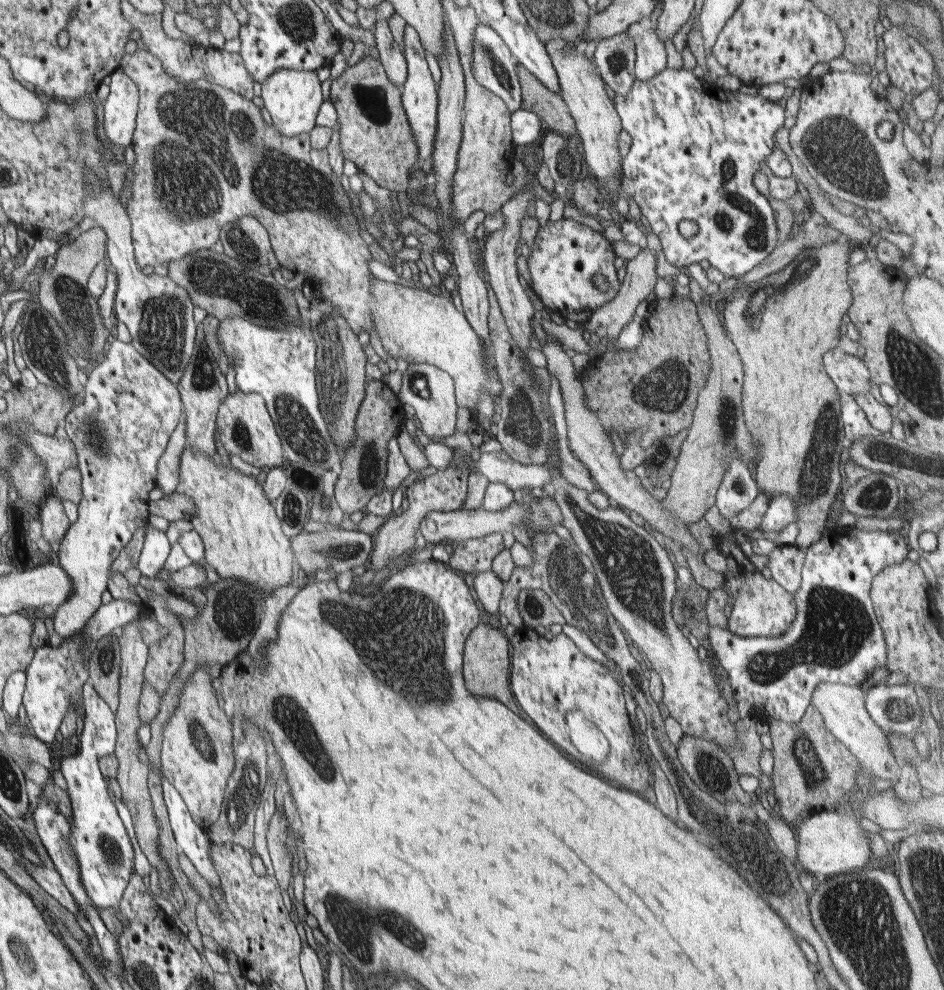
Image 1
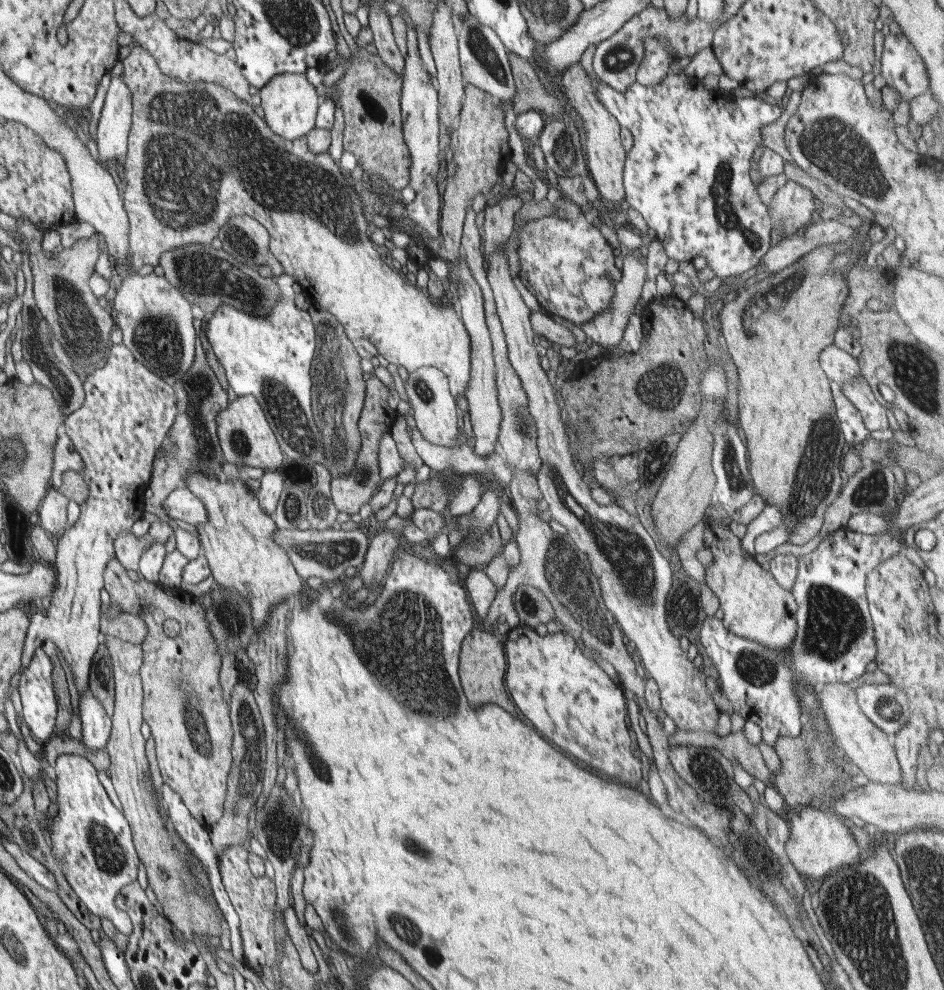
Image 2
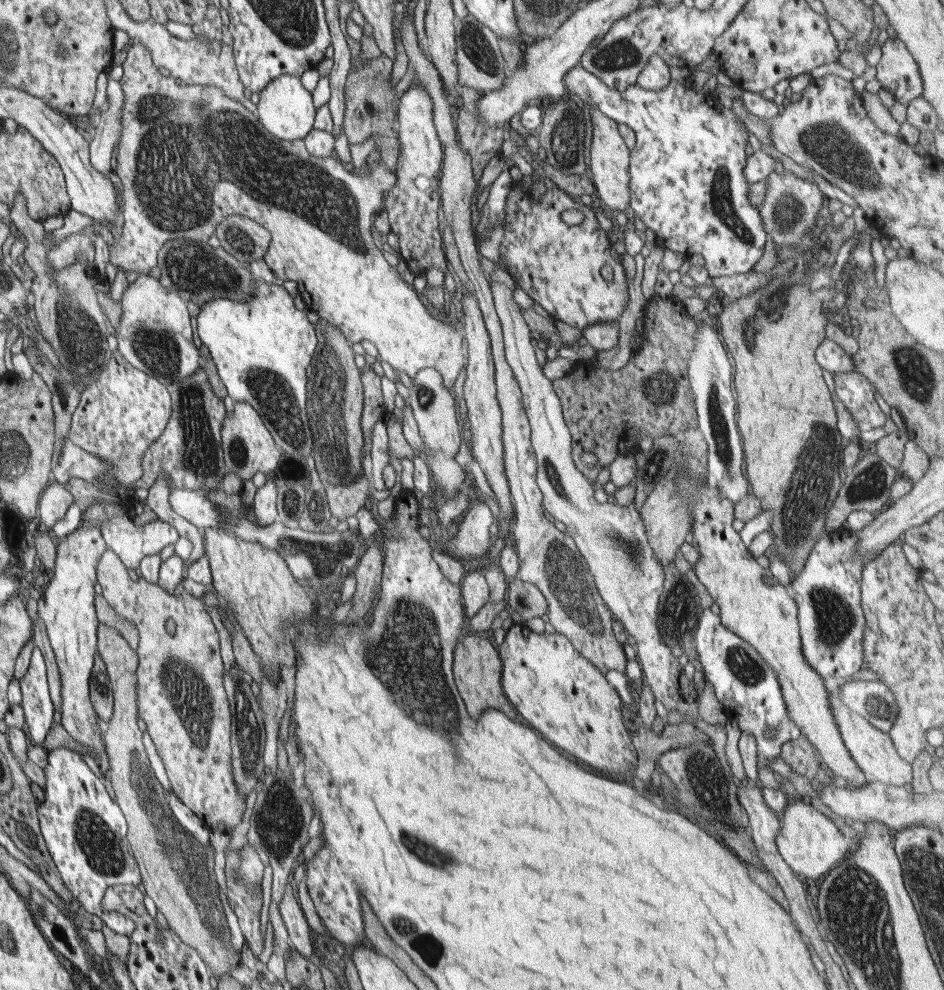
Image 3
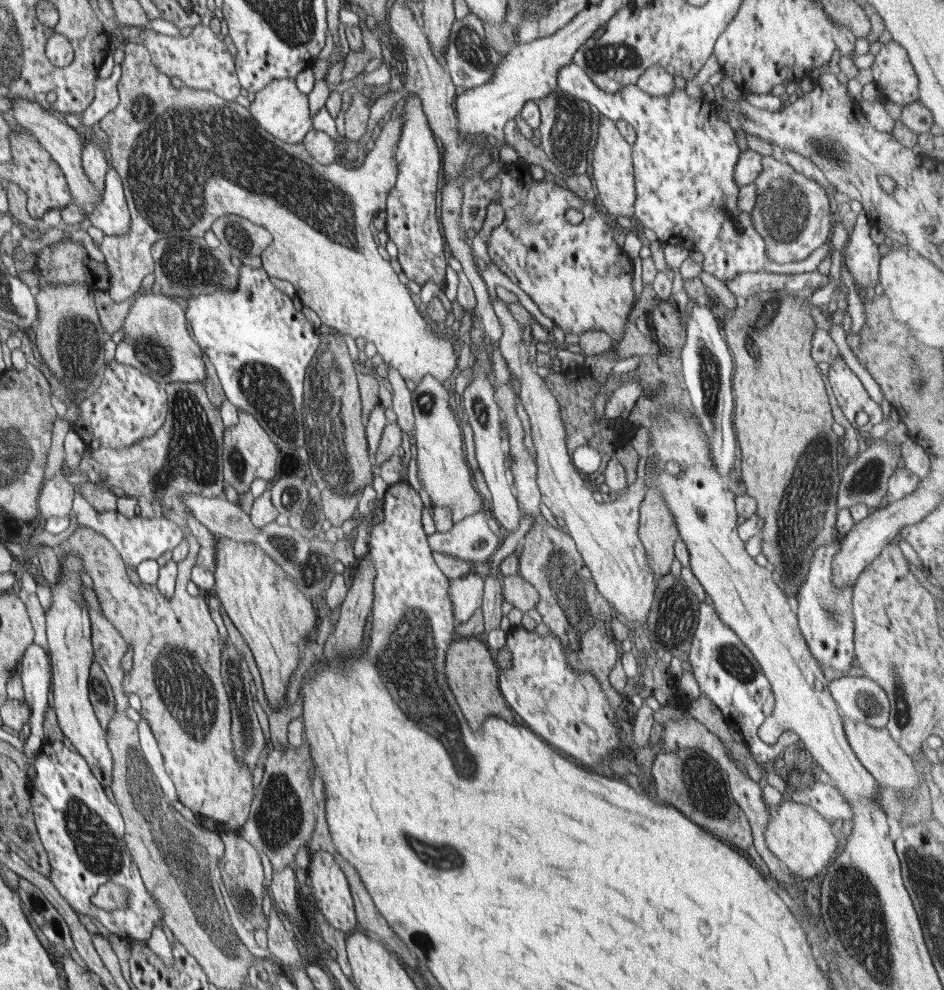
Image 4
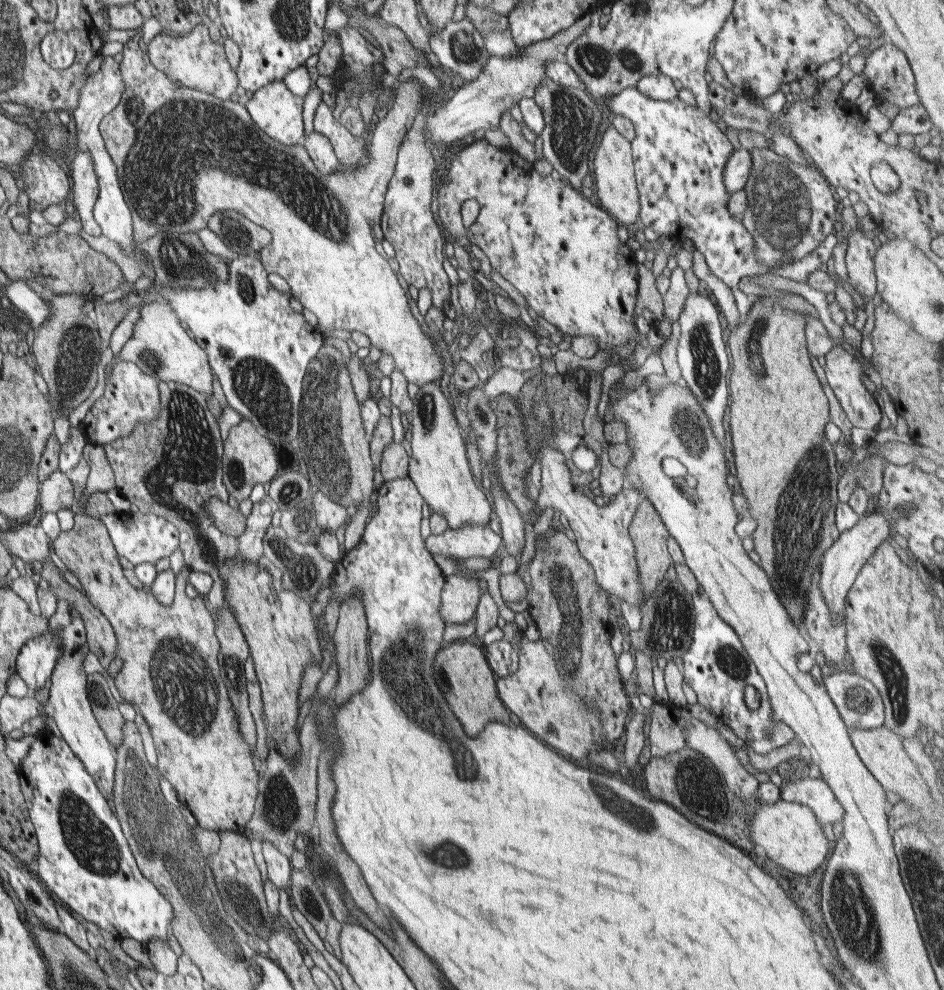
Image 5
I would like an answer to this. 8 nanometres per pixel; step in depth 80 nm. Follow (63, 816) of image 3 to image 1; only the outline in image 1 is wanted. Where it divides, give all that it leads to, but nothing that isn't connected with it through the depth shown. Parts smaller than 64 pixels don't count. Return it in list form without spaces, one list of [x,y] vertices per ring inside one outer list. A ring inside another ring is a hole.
[[[88,680],[82,691],[84,702],[84,727],[81,733],[80,748],[68,752],[61,758],[60,770],[66,779],[68,796],[72,802],[72,814],[68,818],[71,824],[70,846],[79,858],[81,881],[95,907],[113,908],[122,926],[127,925],[125,916],[119,913],[119,902],[127,888],[130,877],[134,874],[134,849],[126,828],[116,812],[116,806],[110,800],[106,790],[104,776],[100,774],[98,762],[102,756],[115,753],[117,726],[115,714],[108,704],[98,696],[94,686]]]

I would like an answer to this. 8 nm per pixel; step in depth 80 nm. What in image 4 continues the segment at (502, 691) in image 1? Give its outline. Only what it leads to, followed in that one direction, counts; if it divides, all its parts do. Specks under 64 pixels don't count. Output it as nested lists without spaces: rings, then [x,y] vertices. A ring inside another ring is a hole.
[[[474,637],[456,638],[448,647],[445,669],[450,690],[472,730],[478,730],[492,715],[515,723],[511,706],[499,690],[500,670],[487,643]]]

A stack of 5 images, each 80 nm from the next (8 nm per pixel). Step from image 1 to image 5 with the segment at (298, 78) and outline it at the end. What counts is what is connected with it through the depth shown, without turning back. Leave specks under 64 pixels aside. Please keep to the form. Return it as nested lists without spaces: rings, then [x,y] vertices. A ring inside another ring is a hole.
[[[273,81],[260,88],[250,99],[243,100],[251,120],[272,140],[285,146],[294,146],[304,140],[304,102],[302,97],[294,96],[282,81]]]

